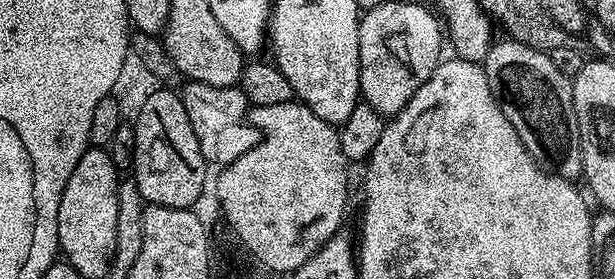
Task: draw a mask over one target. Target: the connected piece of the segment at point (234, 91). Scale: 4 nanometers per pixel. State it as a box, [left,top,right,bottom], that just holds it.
[179,80,261,166]

